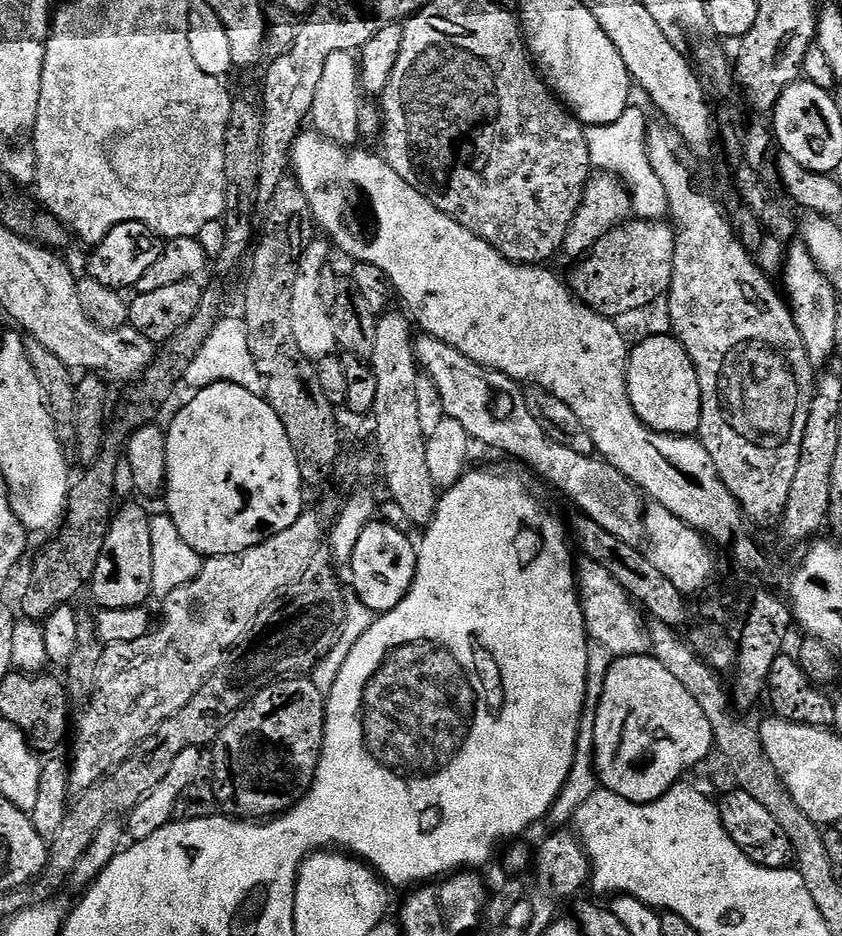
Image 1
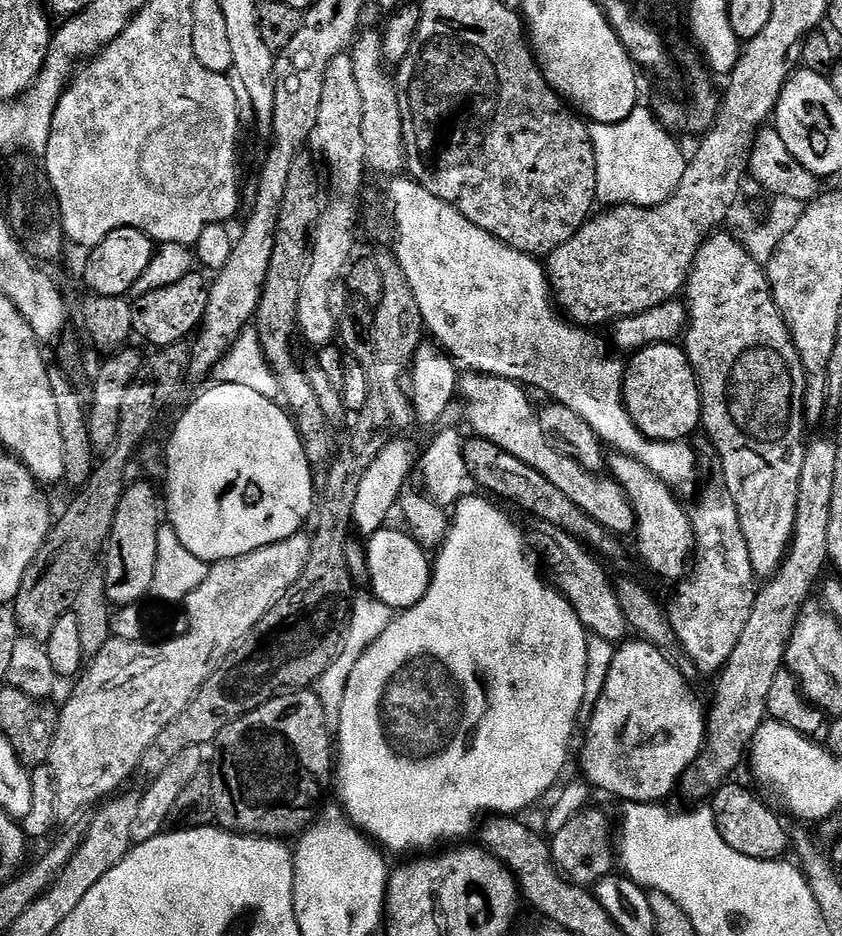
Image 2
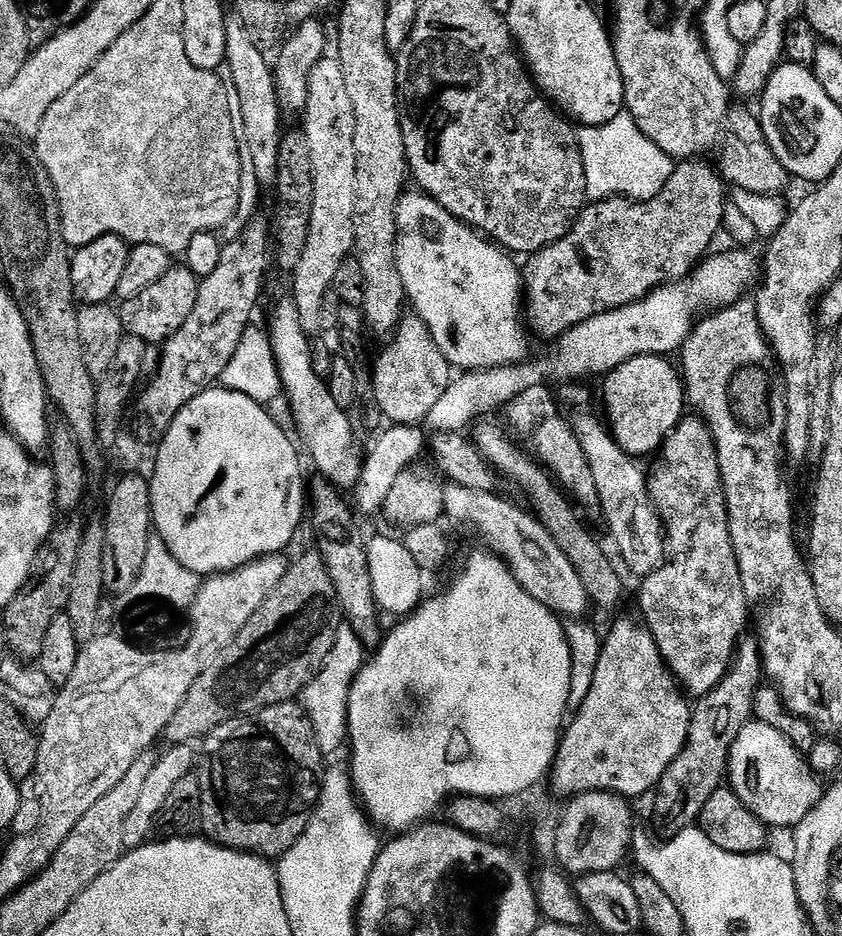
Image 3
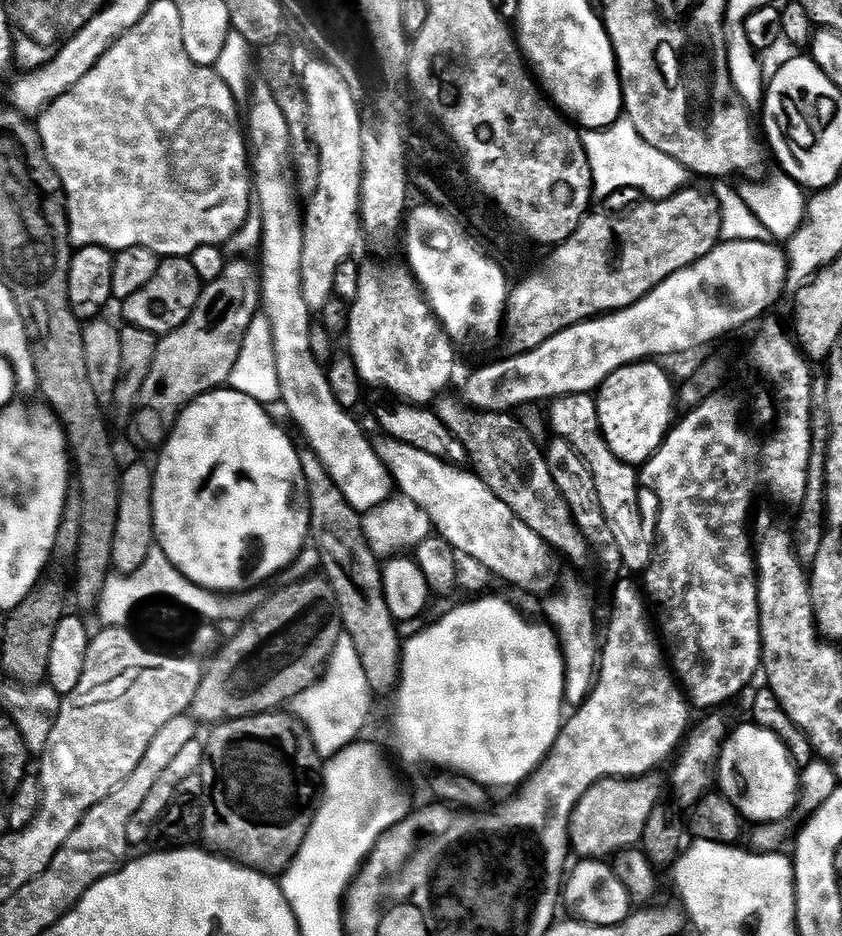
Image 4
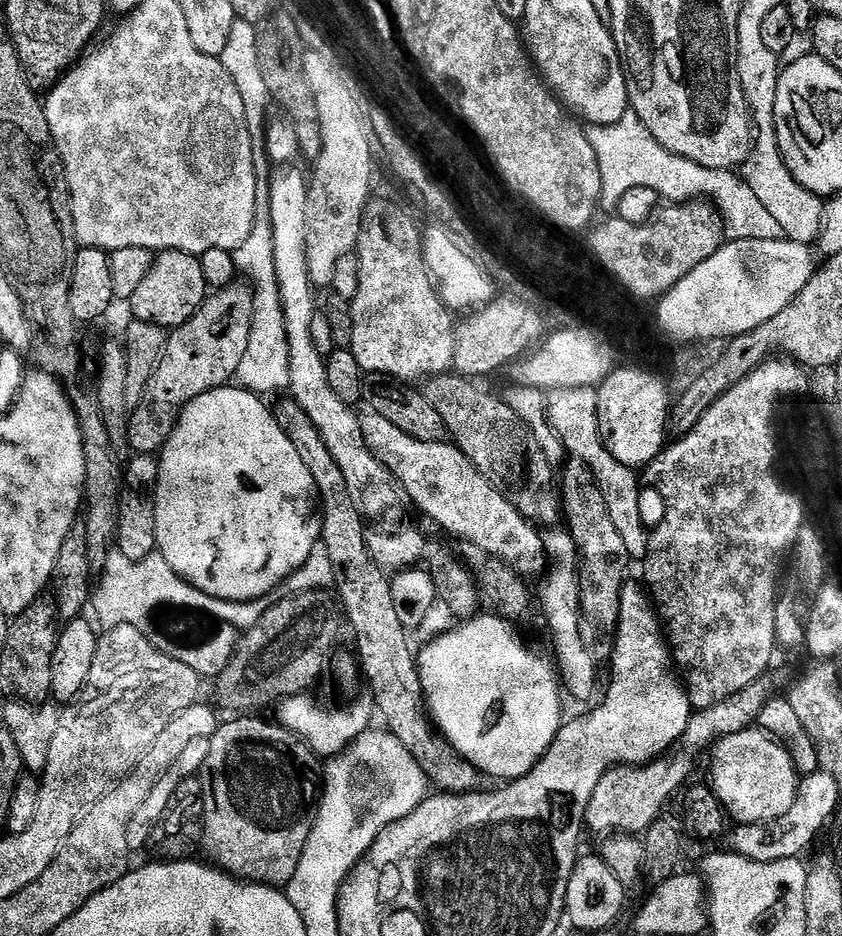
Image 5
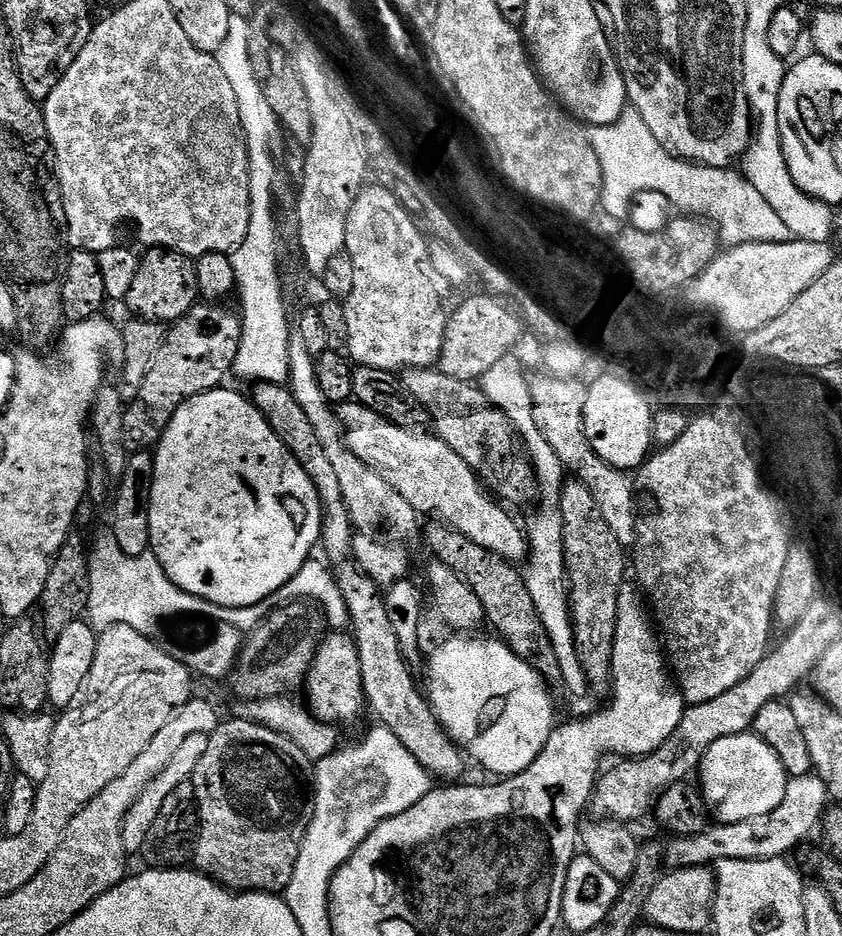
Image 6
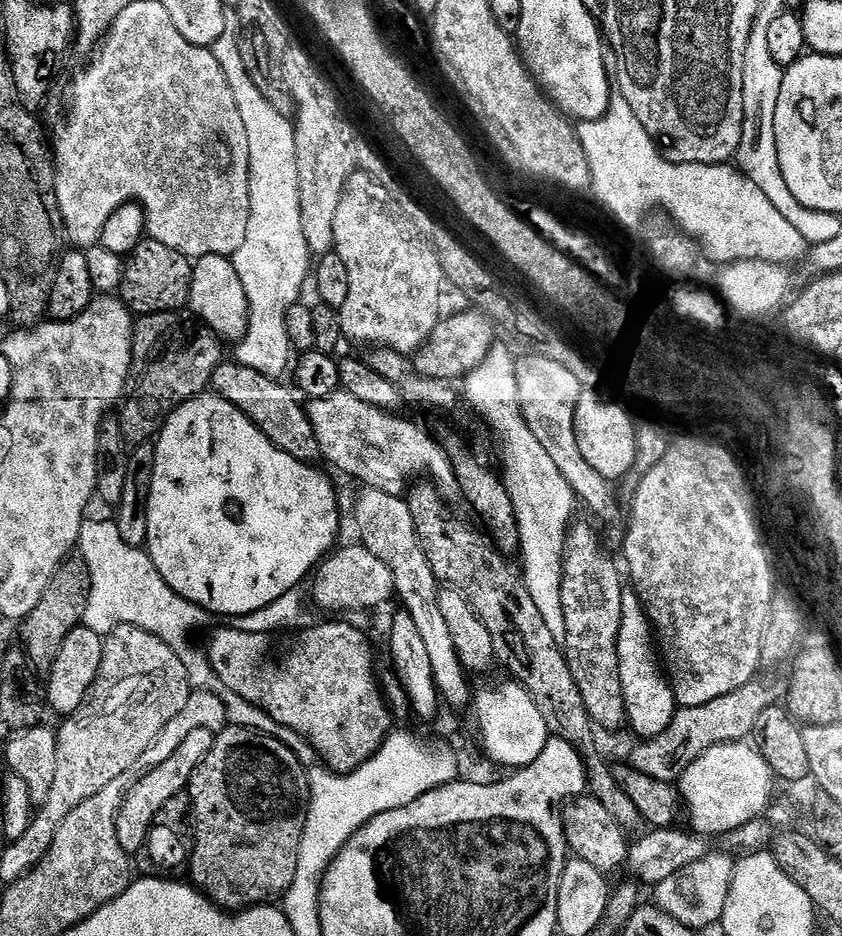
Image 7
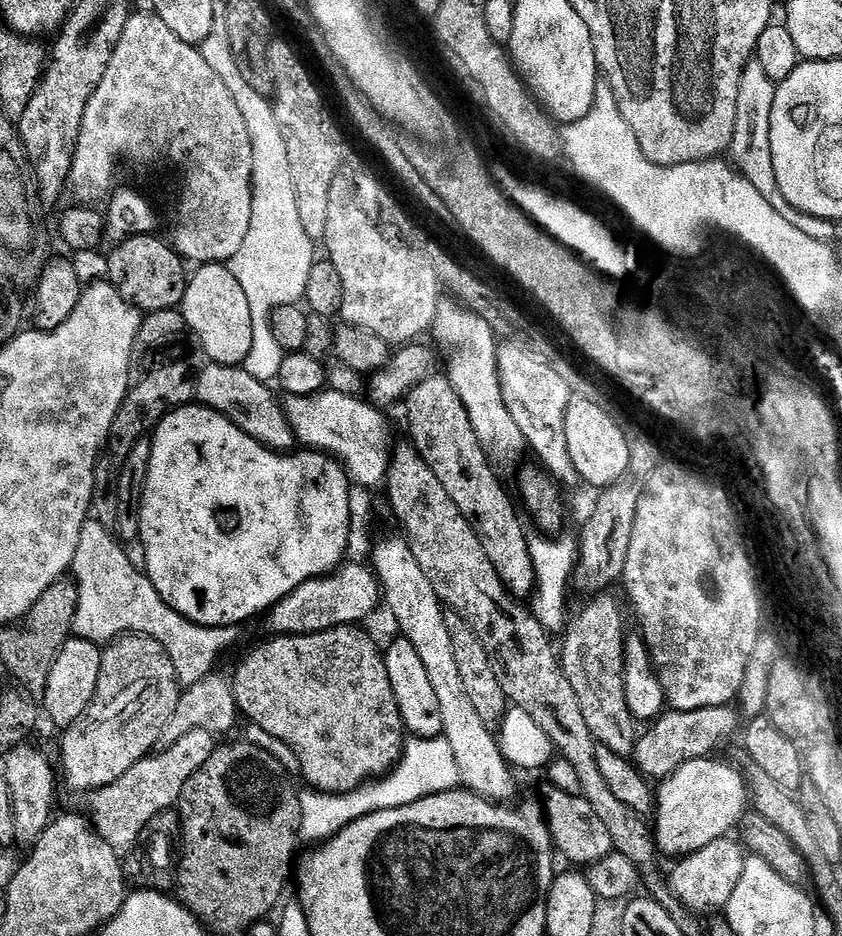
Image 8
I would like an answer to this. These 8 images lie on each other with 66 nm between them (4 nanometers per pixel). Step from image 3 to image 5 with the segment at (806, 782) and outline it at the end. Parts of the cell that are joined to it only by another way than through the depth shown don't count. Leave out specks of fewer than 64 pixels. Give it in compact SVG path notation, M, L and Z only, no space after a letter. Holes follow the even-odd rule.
M749 730L716 740L710 787L724 803L731 819L740 824L761 824L778 818L794 804L798 773L781 744L767 732Z

